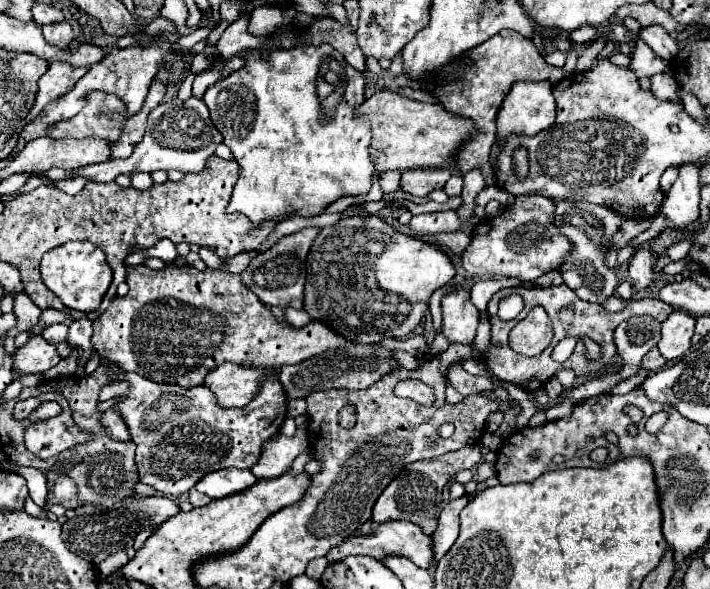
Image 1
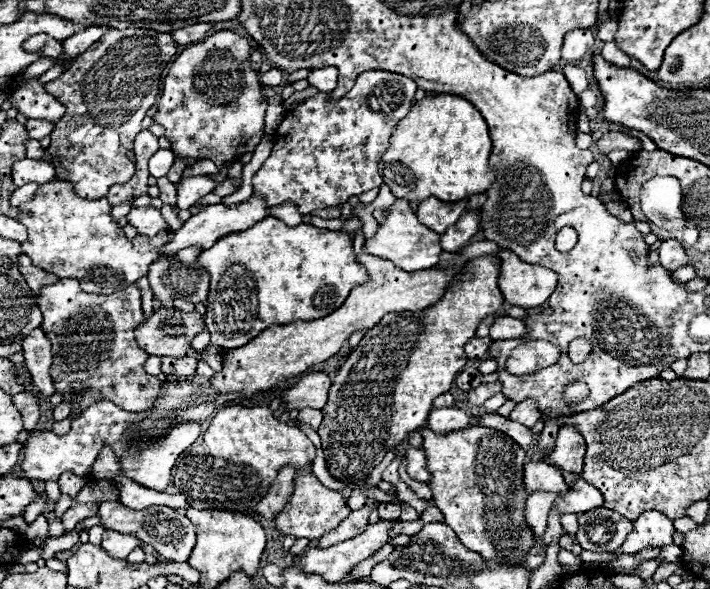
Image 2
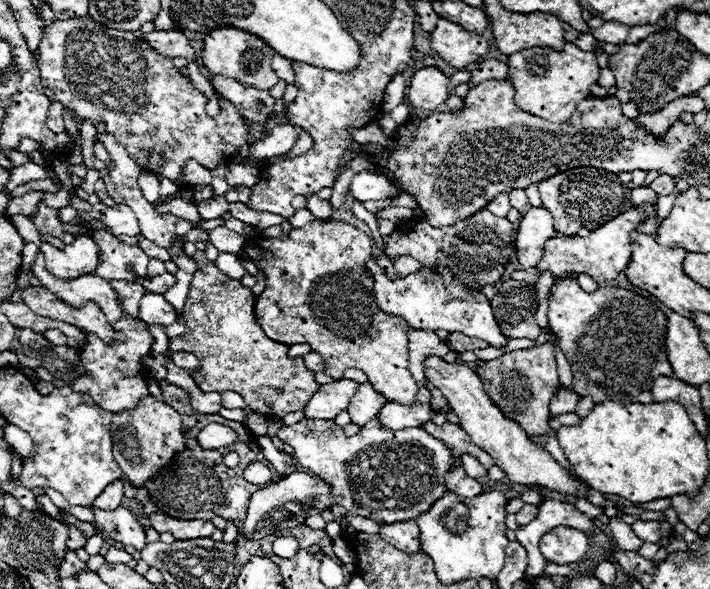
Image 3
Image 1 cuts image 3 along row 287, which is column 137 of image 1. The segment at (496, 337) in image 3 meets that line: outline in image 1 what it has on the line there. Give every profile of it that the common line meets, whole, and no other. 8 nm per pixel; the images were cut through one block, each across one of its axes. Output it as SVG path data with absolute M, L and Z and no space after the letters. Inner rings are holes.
M116 372L112 380L128 380L130 390L124 394L126 402L116 404L118 412L122 414L130 438L136 442L136 466L140 474L140 482L156 488L158 492L166 496L180 496L188 492L202 476L220 470L220 468L252 468L260 456L262 444L280 432L280 426L286 418L286 396L282 390L282 384L278 382L278 376L266 378L262 382L262 390L256 394L256 398L242 406L242 408L222 408L218 402L214 402L214 394L206 390L206 386L194 386L194 388L182 388L182 386L170 386L170 384L156 384L152 380L146 380L138 374L130 372Z

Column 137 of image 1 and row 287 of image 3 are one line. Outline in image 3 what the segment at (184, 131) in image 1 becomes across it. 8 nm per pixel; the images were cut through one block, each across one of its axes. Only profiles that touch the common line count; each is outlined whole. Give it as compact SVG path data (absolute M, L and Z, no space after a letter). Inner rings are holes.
M164 272L156 278L146 278L146 282L138 282L138 284L142 284L152 294L164 294L174 286L174 282L176 282L176 276L170 272Z

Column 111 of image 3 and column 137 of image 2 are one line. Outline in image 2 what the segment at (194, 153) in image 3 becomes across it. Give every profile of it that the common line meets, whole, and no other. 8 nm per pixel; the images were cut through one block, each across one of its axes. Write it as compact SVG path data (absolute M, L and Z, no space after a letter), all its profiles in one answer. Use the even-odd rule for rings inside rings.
M108 28L96 44L92 44L84 54L72 60L70 68L60 78L44 84L44 90L56 96L66 106L66 114L54 126L50 134L52 144L48 146L42 158L56 166L56 178L70 182L78 196L82 194L82 198L102 198L108 194L110 186L128 182L134 176L136 166L130 162L132 142L136 134L142 130L140 122L146 116L146 110L156 102L162 70L172 60L176 50L178 44L168 32L150 32L142 28L138 30Z

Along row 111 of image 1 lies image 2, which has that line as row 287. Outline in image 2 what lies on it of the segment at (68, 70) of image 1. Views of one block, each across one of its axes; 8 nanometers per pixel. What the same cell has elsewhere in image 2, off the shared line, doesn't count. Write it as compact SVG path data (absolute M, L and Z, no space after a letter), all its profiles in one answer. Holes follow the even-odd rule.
M26 254L20 256L20 274L26 278L28 286L30 286L34 292L40 292L42 286L46 286L46 284L54 284L54 282L60 280L58 276L52 276L50 272L44 272L42 268L34 266L32 260L30 260Z

